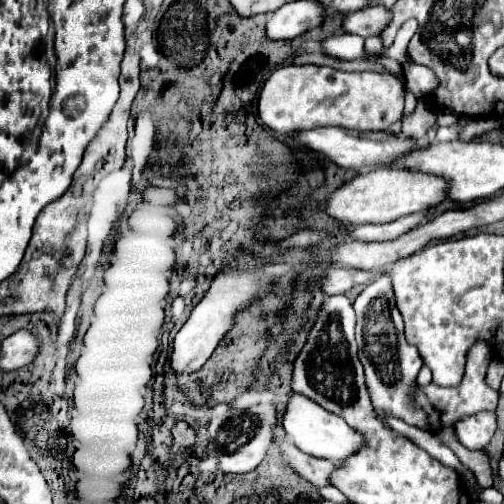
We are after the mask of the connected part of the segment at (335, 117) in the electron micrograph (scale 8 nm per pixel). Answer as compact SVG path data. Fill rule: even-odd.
M285 65L267 79L261 91L259 117L269 129L283 135L317 127L383 131L403 117L403 87L389 73L349 73L319 65Z

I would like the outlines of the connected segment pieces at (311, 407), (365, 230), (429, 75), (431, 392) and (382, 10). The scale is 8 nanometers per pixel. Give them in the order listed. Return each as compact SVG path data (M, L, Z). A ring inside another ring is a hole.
M297 393L291 395L287 413L283 415L281 423L283 423L287 439L291 443L295 443L301 451L305 451L309 455L315 455L315 457L321 457L321 459L345 461L365 447L365 437L361 433L353 431L343 417L321 409L317 403L313 403L311 399L305 399Z
M413 213L413 215L399 217L391 223L383 223L383 225L359 225L351 231L351 237L361 239L361 241L389 241L389 239L397 239L399 235L415 229L417 225L425 221L429 221L427 215Z
M407 59L403 63L403 69L405 69L407 85L409 85L409 89L411 89L411 93L415 97L427 97L427 95L431 95L433 89L437 89L439 79L437 79L437 75L429 67L411 63L411 59Z
M477 343L477 347L473 351L469 351L469 365L467 365L467 371L465 371L465 379L461 381L459 387L439 387L435 383L431 383L427 387L417 385L415 401L417 401L419 407L423 407L427 411L431 431L455 425L457 419L461 419L461 415L473 415L473 413L479 413L479 411L495 411L497 409L499 391L491 389L485 383L485 373L487 373L489 363L491 363L489 347L485 347L485 343Z
M373 5L373 7L365 7L361 11L349 13L345 17L345 31L353 33L353 35L361 35L361 37L373 37L379 35L387 23L391 21L391 11L383 5Z

